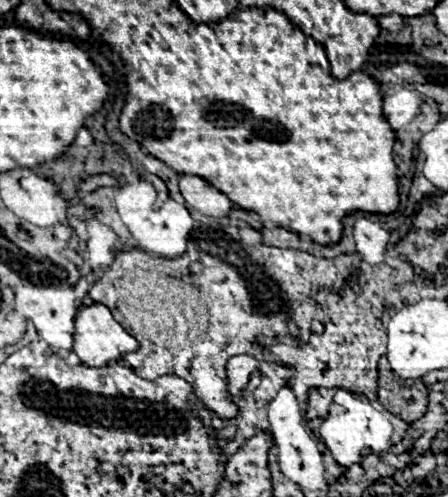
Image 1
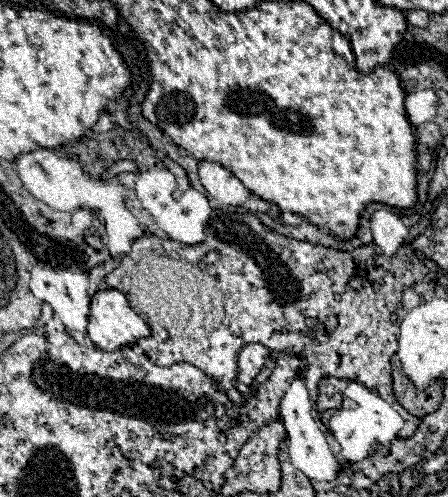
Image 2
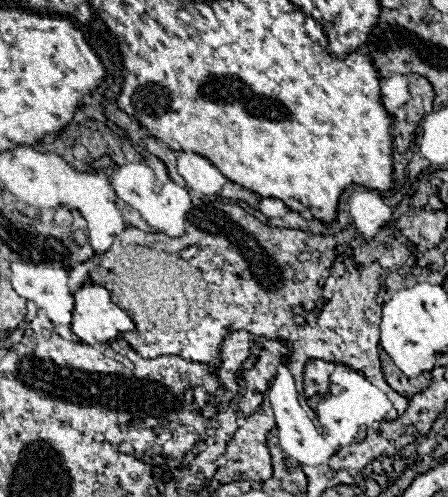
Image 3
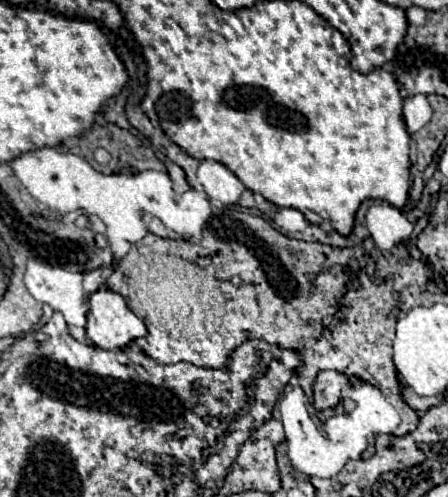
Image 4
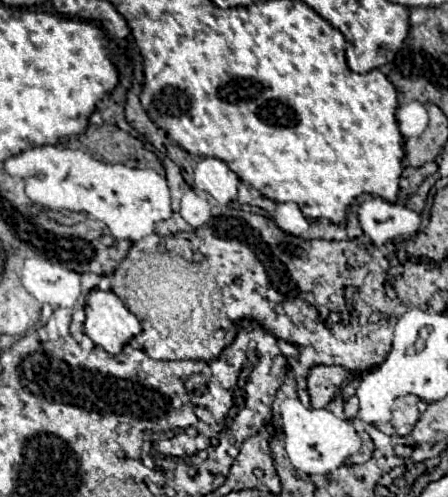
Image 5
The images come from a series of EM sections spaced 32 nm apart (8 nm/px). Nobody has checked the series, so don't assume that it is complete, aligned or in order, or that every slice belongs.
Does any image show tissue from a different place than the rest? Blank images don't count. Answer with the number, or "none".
none

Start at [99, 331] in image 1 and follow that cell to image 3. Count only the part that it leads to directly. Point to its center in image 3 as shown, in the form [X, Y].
[96, 321]

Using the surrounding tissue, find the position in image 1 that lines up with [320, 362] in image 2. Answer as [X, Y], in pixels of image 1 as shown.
[306, 369]

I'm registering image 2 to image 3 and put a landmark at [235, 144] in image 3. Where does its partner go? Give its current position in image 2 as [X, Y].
[257, 155]

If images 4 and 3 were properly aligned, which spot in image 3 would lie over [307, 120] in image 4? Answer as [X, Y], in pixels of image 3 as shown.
[284, 107]

